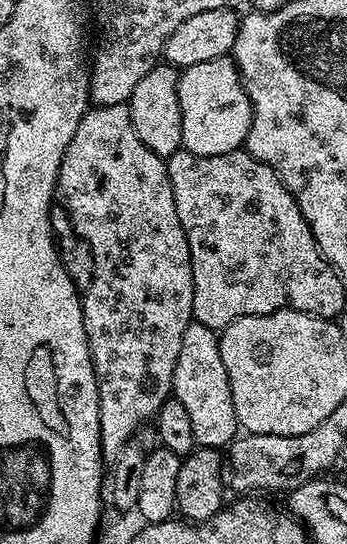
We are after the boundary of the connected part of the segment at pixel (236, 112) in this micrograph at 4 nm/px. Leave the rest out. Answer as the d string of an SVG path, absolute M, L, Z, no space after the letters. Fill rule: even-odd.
M231 58L202 61L202 65L190 65L180 71L178 85L178 105L182 109L182 147L183 150L214 157L222 153L241 150L245 146L248 130L252 124L252 102L240 80L240 70Z

